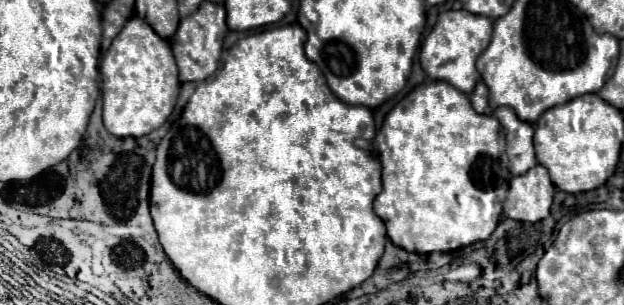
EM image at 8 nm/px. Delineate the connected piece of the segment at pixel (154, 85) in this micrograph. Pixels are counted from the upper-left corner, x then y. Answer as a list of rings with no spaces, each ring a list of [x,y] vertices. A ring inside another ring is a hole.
[[[138,16],[130,18],[122,32],[112,40],[112,46],[100,62],[100,74],[104,126],[114,136],[140,138],[150,134],[166,122],[176,104],[180,80],[170,40],[162,40],[150,24]]]

